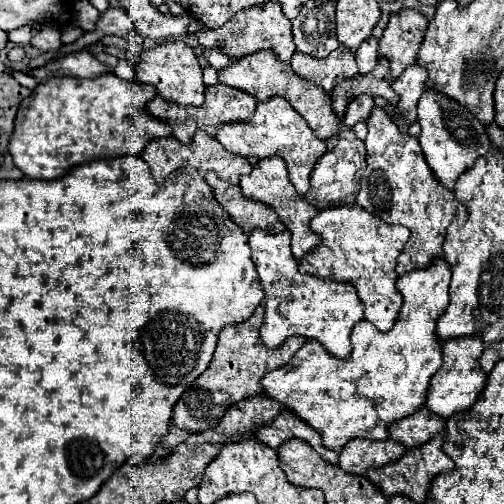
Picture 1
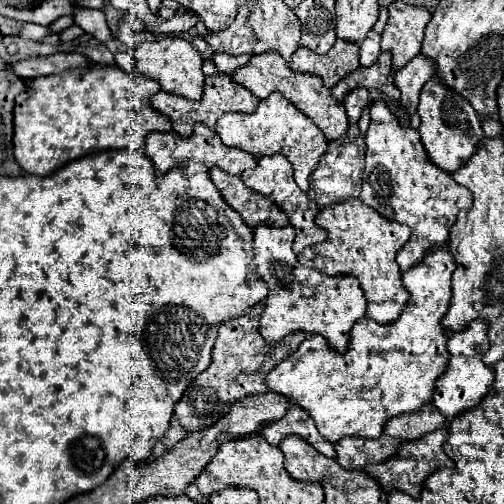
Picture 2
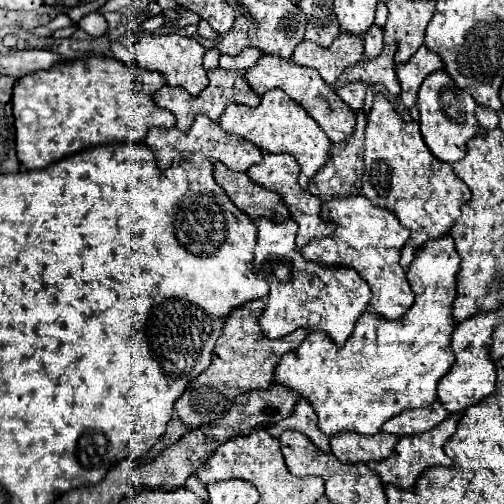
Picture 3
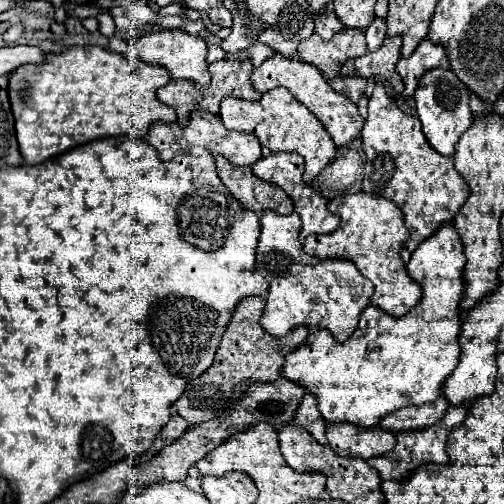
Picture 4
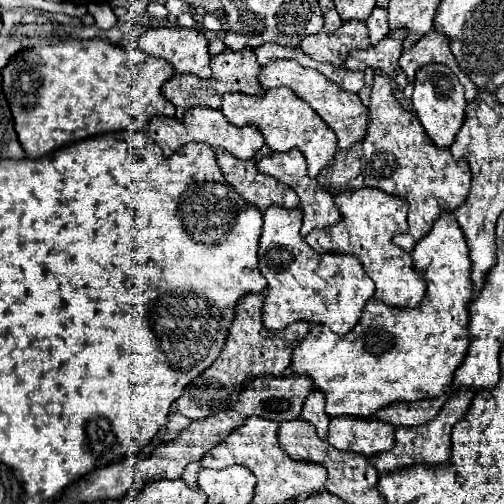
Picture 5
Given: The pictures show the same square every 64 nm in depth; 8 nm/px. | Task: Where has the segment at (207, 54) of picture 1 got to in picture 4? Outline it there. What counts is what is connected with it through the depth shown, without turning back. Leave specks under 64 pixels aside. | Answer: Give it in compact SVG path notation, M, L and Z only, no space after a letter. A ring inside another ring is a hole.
M252 44L248 48L244 48L242 52L238 52L236 56L228 56L226 54L226 60L250 60L254 66L260 66L266 58L270 58L274 54L272 48L264 46L264 44Z

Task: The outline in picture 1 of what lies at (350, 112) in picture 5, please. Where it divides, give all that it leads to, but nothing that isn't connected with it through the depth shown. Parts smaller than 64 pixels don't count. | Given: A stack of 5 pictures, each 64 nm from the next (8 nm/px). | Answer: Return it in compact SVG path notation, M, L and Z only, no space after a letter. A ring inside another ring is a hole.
M260 50L260 52L248 54L240 60L234 60L232 64L228 64L228 68L218 70L218 82L226 84L226 86L232 86L232 88L238 88L238 90L244 90L250 96L254 96L258 102L266 102L272 96L286 98L292 104L292 108L308 122L308 126L312 128L312 132L320 140L332 138L340 128L340 118L332 110L330 96L324 94L322 88L318 88L314 82L296 76L292 72L290 64L282 64L274 52Z

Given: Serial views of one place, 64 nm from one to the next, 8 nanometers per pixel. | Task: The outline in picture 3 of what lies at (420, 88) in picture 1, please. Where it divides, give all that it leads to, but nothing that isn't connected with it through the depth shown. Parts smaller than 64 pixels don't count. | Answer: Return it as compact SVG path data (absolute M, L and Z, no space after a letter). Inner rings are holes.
M424 46L408 62L404 62L396 68L396 76L398 76L400 88L402 88L400 98L408 110L416 104L418 88L426 80L426 76L430 76L430 72L436 72L442 68L444 68L444 64L440 62L440 56L436 56L434 52L430 52Z

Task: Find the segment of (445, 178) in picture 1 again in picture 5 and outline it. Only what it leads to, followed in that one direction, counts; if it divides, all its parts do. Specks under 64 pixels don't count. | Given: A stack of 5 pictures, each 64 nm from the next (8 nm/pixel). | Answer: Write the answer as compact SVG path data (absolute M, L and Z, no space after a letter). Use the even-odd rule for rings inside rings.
M428 64L424 66L414 80L414 96L412 104L416 110L416 116L420 124L424 126L426 134L430 140L440 146L440 148L450 148L452 140L456 138L456 132L464 124L464 108L466 108L466 98L464 98L464 86L456 80L452 70L444 64Z

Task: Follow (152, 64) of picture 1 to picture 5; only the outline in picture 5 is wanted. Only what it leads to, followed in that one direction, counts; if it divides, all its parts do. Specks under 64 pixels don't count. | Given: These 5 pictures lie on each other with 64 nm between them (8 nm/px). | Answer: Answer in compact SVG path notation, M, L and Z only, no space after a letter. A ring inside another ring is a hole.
M150 28L138 38L138 48L148 56L170 62L178 74L210 78L208 40L194 28Z

